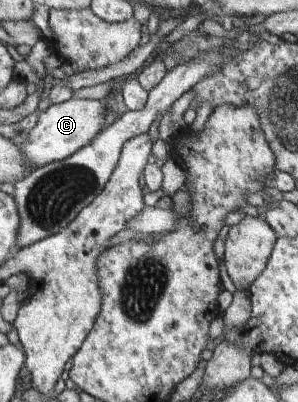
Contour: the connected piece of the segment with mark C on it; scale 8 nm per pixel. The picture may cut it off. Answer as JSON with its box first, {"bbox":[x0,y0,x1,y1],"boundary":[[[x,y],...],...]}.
{"bbox":[20,99,107,170],"boundary":[[[73,99],[63,103],[52,104],[46,111],[38,113],[38,123],[28,138],[20,144],[25,153],[26,163],[35,170],[54,161],[61,161],[70,157],[94,140],[94,137],[107,125],[107,106],[98,99]]]}

